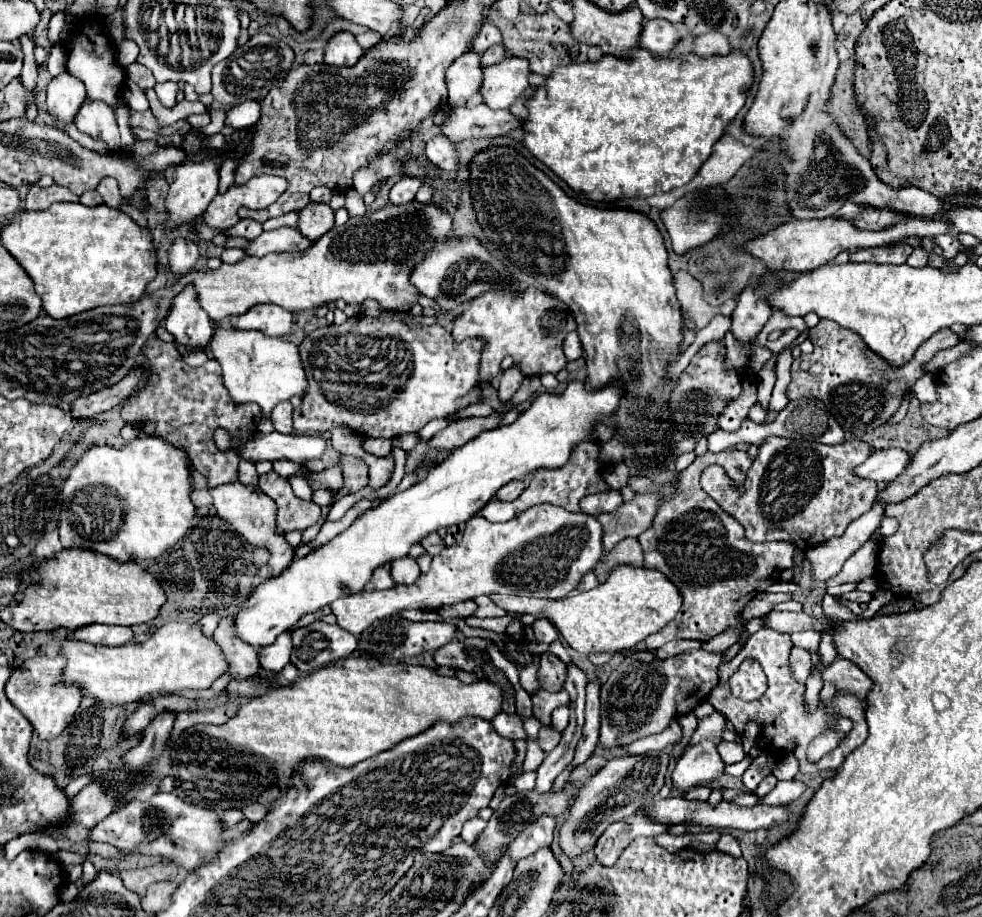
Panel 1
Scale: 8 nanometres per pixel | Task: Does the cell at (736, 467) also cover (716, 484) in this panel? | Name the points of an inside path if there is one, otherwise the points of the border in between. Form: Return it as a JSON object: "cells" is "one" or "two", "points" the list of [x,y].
{"cells":"two","points":[[729,480],[724,467],[718,465],[706,468],[701,475],[702,488],[725,511]]}

